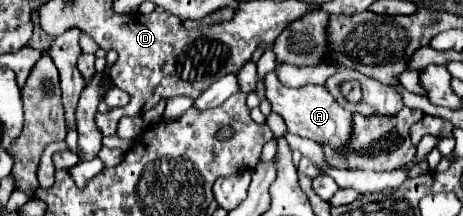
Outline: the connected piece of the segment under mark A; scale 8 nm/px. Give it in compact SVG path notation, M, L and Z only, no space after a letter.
M272 71L264 77L264 89L266 89L266 99L272 105L272 111L278 113L286 121L290 133L312 139L320 145L328 143L328 145L334 145L334 147L342 147L350 139L350 115L352 113L342 109L324 85L286 87L278 81L276 73Z

